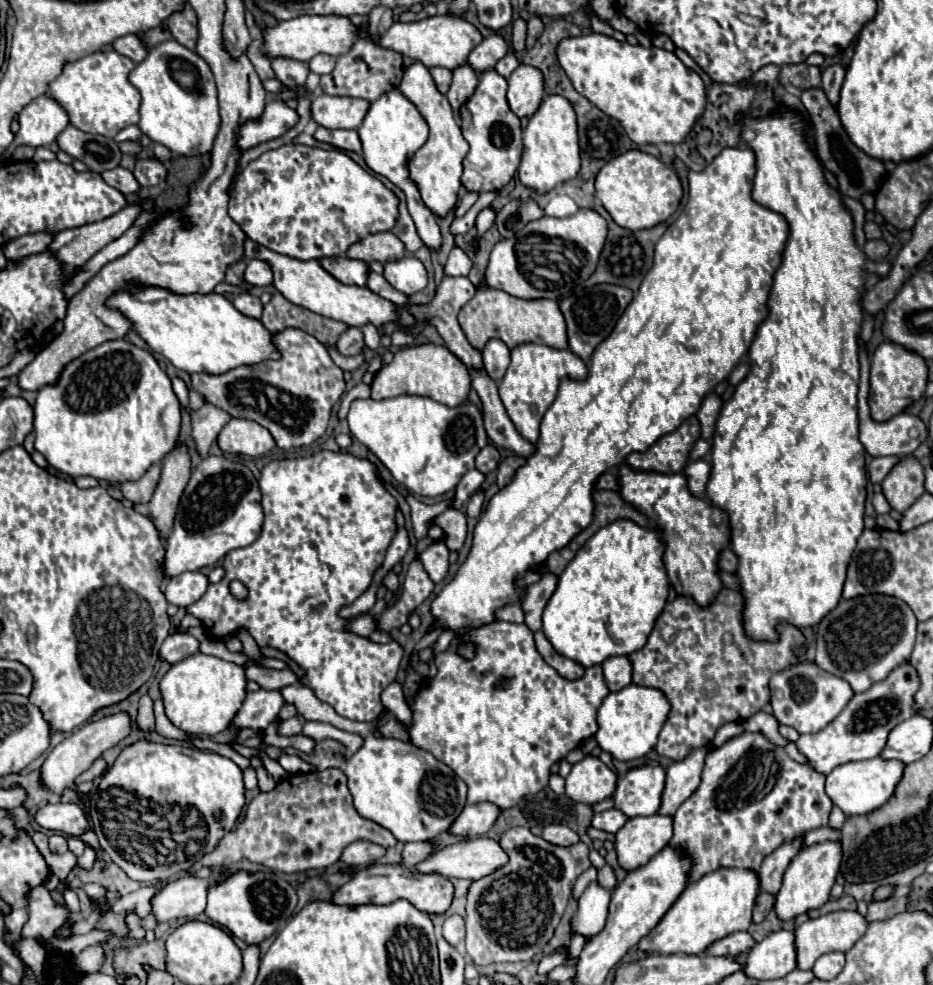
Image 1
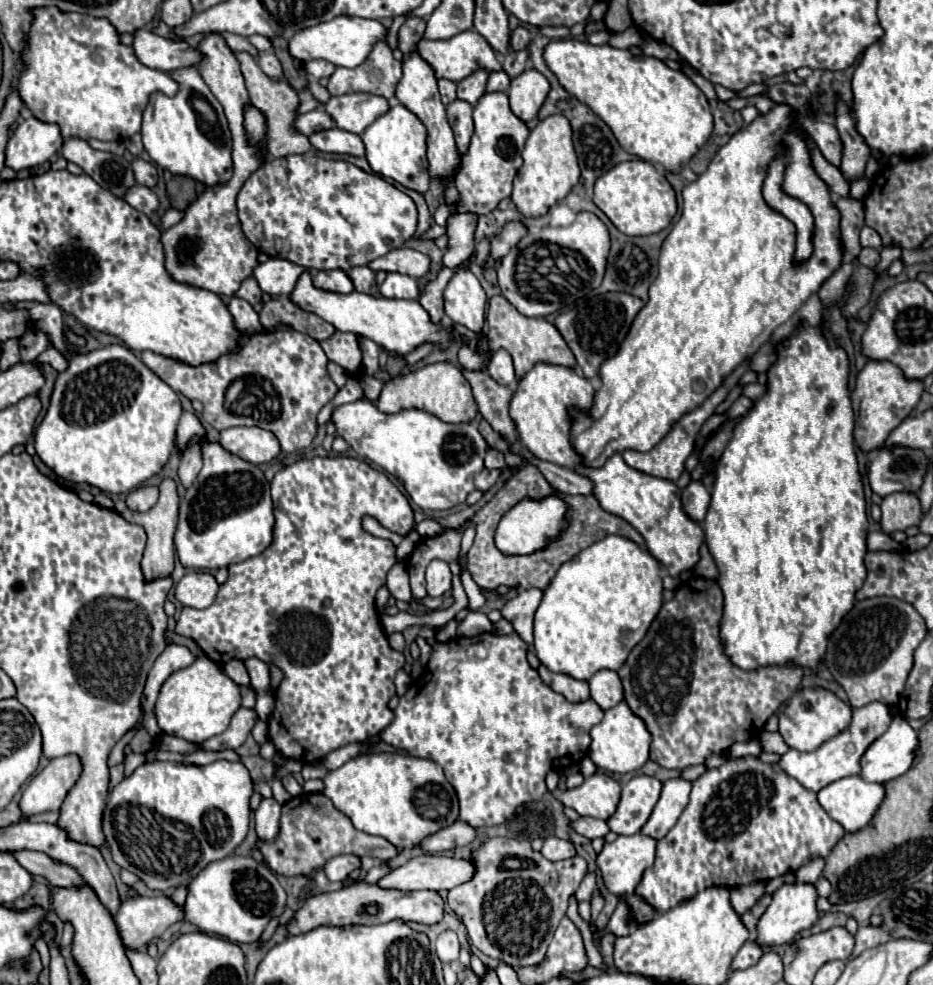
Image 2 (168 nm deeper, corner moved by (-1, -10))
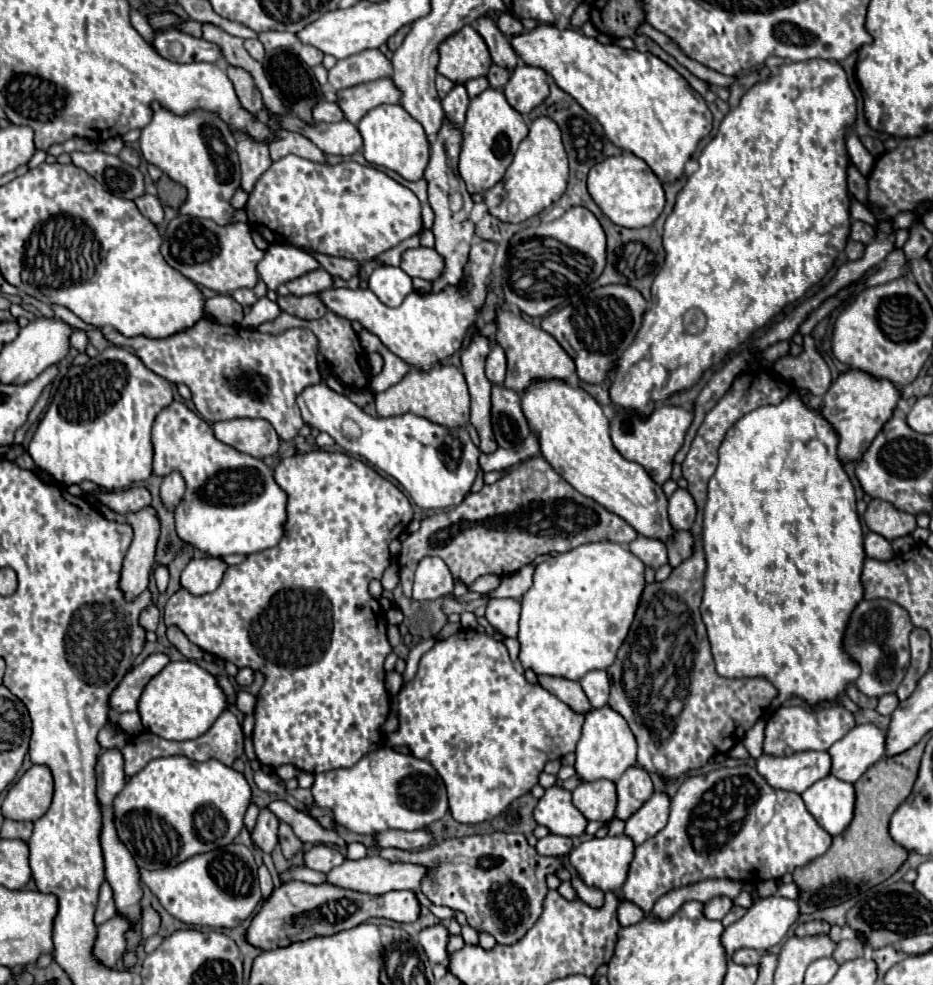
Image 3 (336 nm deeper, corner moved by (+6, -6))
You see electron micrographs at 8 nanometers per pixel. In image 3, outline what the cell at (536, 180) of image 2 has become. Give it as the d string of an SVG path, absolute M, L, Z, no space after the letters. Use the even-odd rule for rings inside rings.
M542 116L530 124L530 132L520 142L518 152L514 154L514 160L508 166L502 182L498 182L484 194L484 202L492 216L504 222L524 222L540 214L552 202L556 202L564 194L566 182L568 182L568 158L562 146L562 134L552 118Z

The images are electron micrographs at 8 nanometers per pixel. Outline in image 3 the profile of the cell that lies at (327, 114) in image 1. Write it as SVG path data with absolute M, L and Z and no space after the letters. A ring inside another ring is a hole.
M390 78L358 84L346 90L336 92L336 104L344 112L344 118L352 124L358 124L360 118L380 104L398 104L400 92L396 90Z

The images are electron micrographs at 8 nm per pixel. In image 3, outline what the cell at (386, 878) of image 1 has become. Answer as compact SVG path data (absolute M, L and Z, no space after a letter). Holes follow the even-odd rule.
M298 880L284 882L274 894L262 902L262 910L254 916L248 928L248 942L262 950L274 950L288 946L296 940L308 940L314 936L328 936L340 930L354 928L368 918L388 918L394 922L416 922L420 916L420 902L412 890L396 890L380 896L346 890L334 884L306 884Z

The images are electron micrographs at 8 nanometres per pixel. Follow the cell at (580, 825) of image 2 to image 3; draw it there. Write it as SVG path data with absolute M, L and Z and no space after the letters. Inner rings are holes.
M558 786L548 788L540 798L534 808L534 818L538 824L550 828L550 832L558 836L582 836L588 826L582 812L574 808L570 792Z

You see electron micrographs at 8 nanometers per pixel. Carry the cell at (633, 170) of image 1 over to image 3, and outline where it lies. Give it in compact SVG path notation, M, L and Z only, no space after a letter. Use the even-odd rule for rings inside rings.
M626 152L620 156L610 156L588 174L588 192L598 208L622 228L642 228L652 226L660 212L664 210L664 188L658 176L648 168L644 160Z

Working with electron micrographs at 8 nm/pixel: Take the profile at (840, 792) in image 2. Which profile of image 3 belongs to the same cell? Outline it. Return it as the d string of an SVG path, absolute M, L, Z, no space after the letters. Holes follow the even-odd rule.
M826 776L812 784L802 800L818 824L832 836L842 834L854 816L854 784Z

